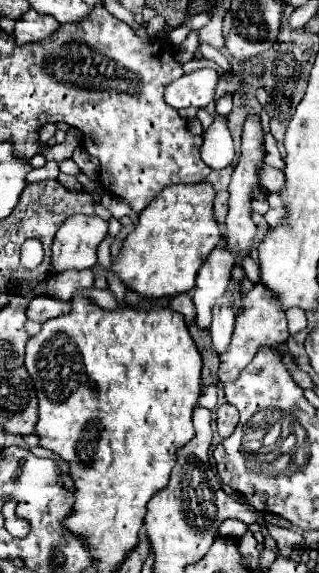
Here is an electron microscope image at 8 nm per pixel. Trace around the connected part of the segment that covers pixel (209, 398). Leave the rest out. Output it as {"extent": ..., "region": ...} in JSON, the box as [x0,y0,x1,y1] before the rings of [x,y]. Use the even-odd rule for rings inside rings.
{"extent":[199,385,217,410],"region":[[[203,385],[201,389],[201,399],[199,399],[199,407],[205,407],[205,409],[213,410],[215,405],[217,405],[217,385]]]}

